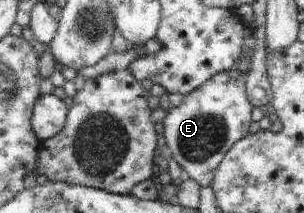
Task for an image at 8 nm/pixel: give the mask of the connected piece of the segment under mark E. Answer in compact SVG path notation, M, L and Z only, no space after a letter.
M245 29L245 48L239 62L245 57L249 59L247 71L238 70L237 63L233 69L215 75L201 89L186 95L179 106L173 106L165 118L164 136L173 157L181 165L185 176L195 179L203 187L212 187L215 175L218 174L227 154L242 139L252 134L254 103L251 103L248 94L247 78L253 71L252 58L256 45L254 33Z

